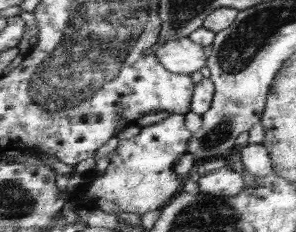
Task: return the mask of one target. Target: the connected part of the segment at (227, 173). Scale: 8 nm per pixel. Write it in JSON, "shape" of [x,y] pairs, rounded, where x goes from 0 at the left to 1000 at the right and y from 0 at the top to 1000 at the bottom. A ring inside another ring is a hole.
{"shape":[[[774,711],[740,733],[689,746],[669,776],[676,832],[716,845],[797,849],[828,823],[818,750],[794,741]]]}

